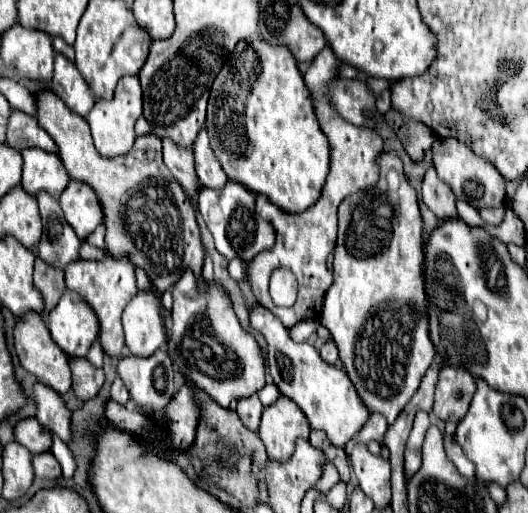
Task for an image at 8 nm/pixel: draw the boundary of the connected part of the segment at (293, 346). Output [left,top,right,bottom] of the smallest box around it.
[249,303,369,447]

